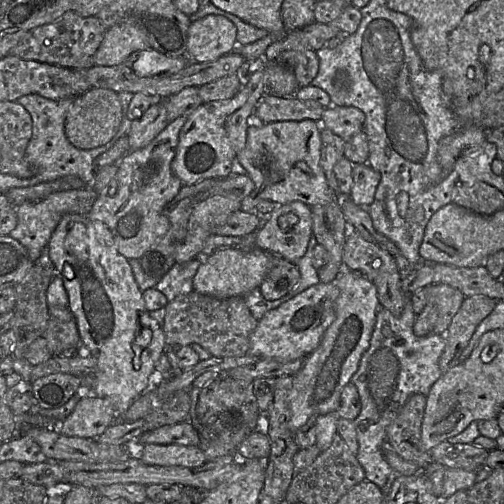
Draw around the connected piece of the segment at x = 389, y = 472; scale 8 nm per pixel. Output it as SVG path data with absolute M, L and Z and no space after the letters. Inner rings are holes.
M408 295L399 316L379 307L369 348L362 355L359 367L351 378L361 400L361 411L354 419L358 441L356 457L365 471L365 480L373 482L381 490L387 488L388 492L395 472L384 457L387 428L412 394L427 396L432 385L443 374L439 360L446 346L446 337L434 333L416 336L413 333L415 319L416 314Z

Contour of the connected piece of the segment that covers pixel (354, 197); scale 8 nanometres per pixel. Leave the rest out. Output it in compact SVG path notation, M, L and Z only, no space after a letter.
M367 163L353 164L352 178L349 197L357 206L367 208L374 201L381 174Z

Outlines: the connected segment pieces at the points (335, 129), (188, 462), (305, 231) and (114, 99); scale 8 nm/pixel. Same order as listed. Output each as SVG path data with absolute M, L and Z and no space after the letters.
M329 105L318 122L345 141L349 140L363 128L365 114L353 106Z
M146 444L137 449L137 454L147 465L195 468L207 462L198 446Z
M300 201L277 207L257 233L256 246L297 265L312 236L310 208Z
M92 87L74 98L65 119L65 134L79 149L93 149L108 143L117 133L123 119L118 93L102 87Z

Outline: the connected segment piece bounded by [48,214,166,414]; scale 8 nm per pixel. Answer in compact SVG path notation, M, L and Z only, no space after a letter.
M65 214L52 233L48 249L68 293L68 308L77 322L82 347L97 359L93 395L108 399L116 412L123 414L158 377L155 363L166 350L163 328L150 316L130 262L119 252L111 230L103 222L92 220L87 215Z

